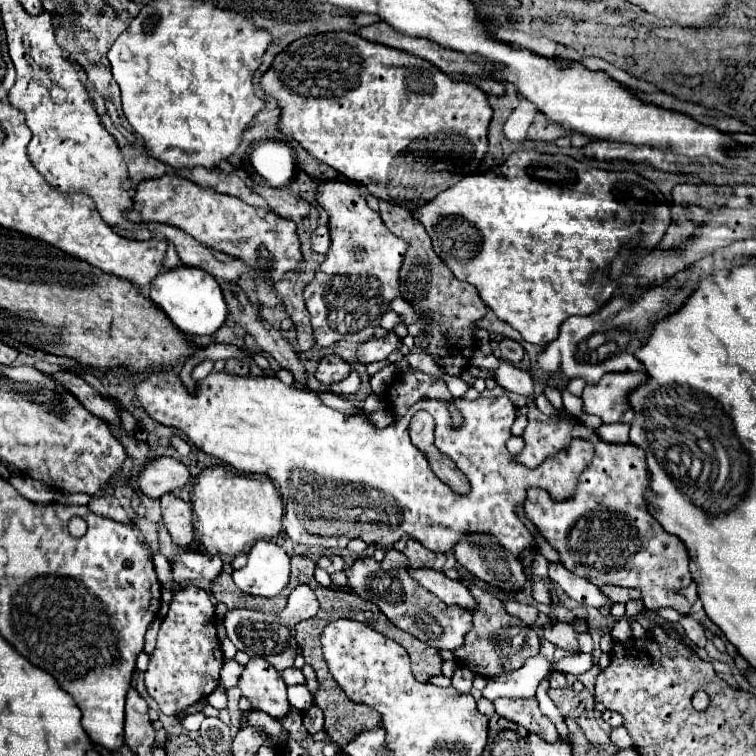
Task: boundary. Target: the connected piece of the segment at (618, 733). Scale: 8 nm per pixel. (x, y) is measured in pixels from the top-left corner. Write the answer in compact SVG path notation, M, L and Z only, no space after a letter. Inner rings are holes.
M614 727L612 733L610 733L610 739L614 745L622 747L622 749L628 749L628 747L634 747L632 745L632 737L628 735L628 731L624 727Z

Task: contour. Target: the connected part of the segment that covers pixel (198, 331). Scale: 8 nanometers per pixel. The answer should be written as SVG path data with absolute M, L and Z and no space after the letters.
M178 267L160 273L150 283L150 299L172 319L172 323L188 335L214 335L226 321L228 309L218 281L196 267Z

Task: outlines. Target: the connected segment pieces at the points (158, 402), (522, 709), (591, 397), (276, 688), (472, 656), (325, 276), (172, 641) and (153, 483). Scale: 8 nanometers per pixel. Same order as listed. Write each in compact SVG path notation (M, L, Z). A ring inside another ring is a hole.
M164 369L150 373L136 387L136 397L154 421L182 431L204 453L226 461L242 473L266 475L274 479L286 507L284 529L290 539L306 547L322 545L328 549L344 549L348 545L348 539L356 537L366 541L368 545L388 547L394 545L404 533L420 541L430 551L446 553L452 551L458 541L464 541L470 535L492 533L498 541L502 541L502 547L508 553L520 559L526 551L536 549L534 535L516 513L516 509L526 501L526 491L530 487L545 487L549 493L558 489L560 493L573 495L580 475L594 459L594 445L586 439L574 439L566 449L547 458L537 469L528 469L522 463L514 461L514 457L506 449L506 441L512 437L510 427L516 415L514 405L506 395L478 397L476 401L454 399L454 405L464 419L460 427L452 425L448 403L428 399L414 403L404 417L398 417L392 425L384 429L378 429L366 415L346 415L342 411L330 409L314 393L288 387L276 377L232 377L224 371L212 371L206 379L196 383L196 397L190 397L176 369ZM418 409L432 413L436 421L434 445L440 453L448 455L468 477L468 481L472 483L472 491L468 495L462 497L454 493L448 485L444 485L430 469L428 457L410 441L408 425L410 417Z
M534 697L532 699L494 699L494 707L498 715L526 727L528 731L536 733L544 741L548 743L558 741L556 727L546 715L542 715L542 711L538 709L538 701Z
M646 371L636 373L606 373L598 385L586 385L582 399L584 399L584 411L598 415L604 423L618 423L626 409L630 409L630 393L634 393L640 385L648 381Z
M250 659L238 679L242 695L252 703L252 709L266 711L272 717L286 715L290 703L286 699L286 683L266 659Z
M460 577L462 583L466 583L472 591L472 595L478 599L478 609L472 611L474 615L474 627L466 635L466 641L462 647L454 649L456 657L462 665L466 665L470 671L482 677L494 677L504 671L514 671L524 665L526 659L536 657L540 653L542 637L534 631L534 627L522 623L518 617L512 617L500 599L490 595L488 591L476 587L474 583L468 583L468 579Z
M328 181L320 185L316 199L330 215L332 245L326 261L316 271L314 281L304 289L312 329L320 347L330 347L348 337L362 343L374 335L382 315L390 311L392 299L398 297L400 267L410 245L388 231L380 213L368 207L362 191L344 181Z
M196 585L184 587L178 595L180 597L172 599L160 625L158 643L146 669L146 689L150 697L154 697L164 715L172 717L208 697L218 687L218 671L224 661L220 641L216 637L214 605L210 603L210 595Z
M158 457L138 477L140 491L152 499L162 497L174 489L180 489L192 481L188 467L172 457Z

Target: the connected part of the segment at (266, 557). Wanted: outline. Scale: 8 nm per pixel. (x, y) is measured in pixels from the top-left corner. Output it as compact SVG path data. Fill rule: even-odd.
M256 541L248 553L244 569L234 571L234 583L250 595L274 597L286 585L290 577L290 555L272 541Z

